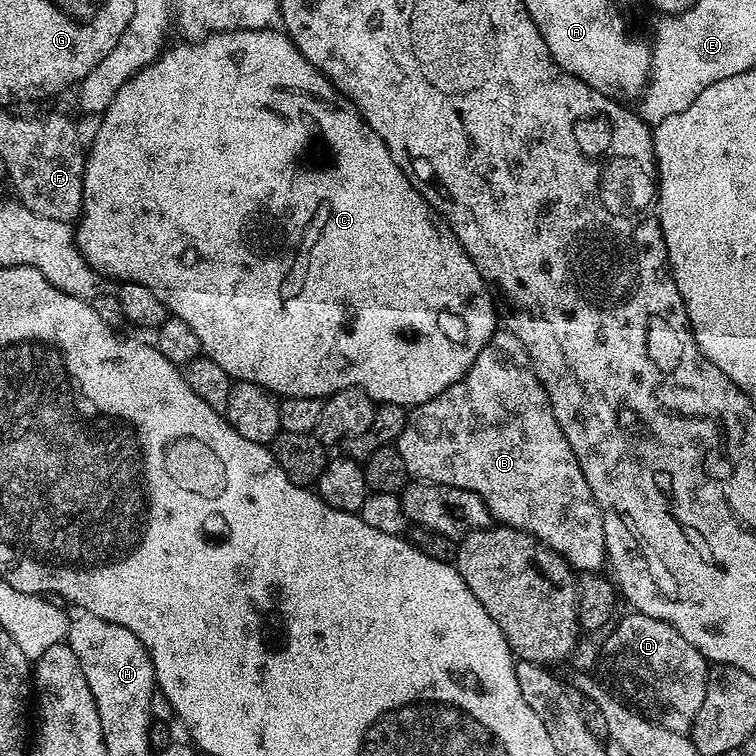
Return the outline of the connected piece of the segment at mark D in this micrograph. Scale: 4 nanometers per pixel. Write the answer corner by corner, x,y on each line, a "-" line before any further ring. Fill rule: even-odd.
635,610
629,613
622,620
617,619
609,636
603,637
603,663
608,663
617,686
644,716
666,730
687,733
702,707
702,698
706,698
709,661
674,626

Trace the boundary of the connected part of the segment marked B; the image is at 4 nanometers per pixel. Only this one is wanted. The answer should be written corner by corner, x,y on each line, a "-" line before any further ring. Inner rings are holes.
497,330
474,360
474,366
454,386
408,412
408,425
395,442
413,481
470,490
486,502
501,525
516,528
544,547
556,552
577,573
596,574
606,564
606,542
598,506
578,458
554,418
544,384
536,376
532,359
515,331

